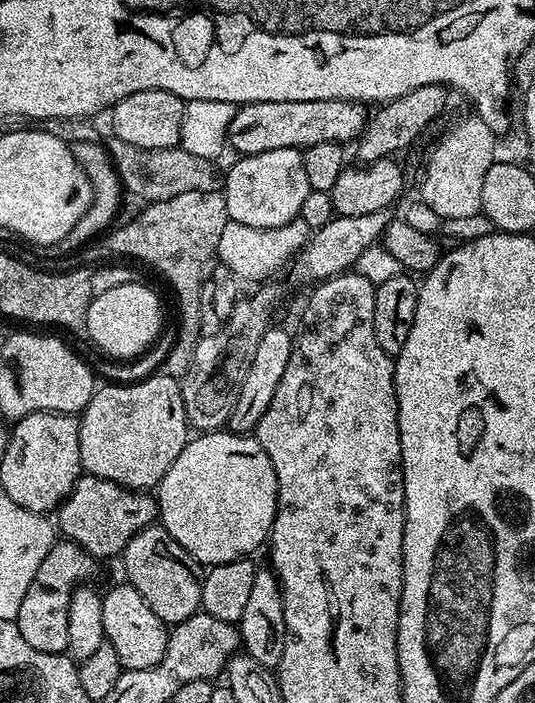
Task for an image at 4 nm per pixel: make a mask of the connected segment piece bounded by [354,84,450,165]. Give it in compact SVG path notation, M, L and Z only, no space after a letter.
M431 84L420 86L418 90L410 90L410 94L402 94L398 98L381 103L375 109L376 114L367 119L364 131L355 141L356 156L361 165L373 164L375 160L387 160L395 157L395 152L408 148L440 115L448 104L450 92L445 85Z

